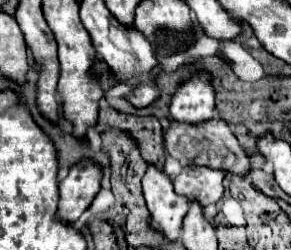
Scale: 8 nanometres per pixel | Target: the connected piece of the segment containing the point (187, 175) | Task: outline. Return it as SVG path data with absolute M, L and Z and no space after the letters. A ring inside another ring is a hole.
M184 166L174 178L174 190L184 194L188 200L198 200L202 206L218 202L222 198L224 172L200 166Z

